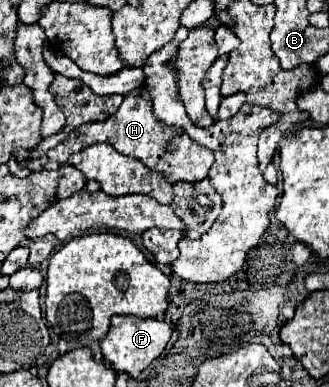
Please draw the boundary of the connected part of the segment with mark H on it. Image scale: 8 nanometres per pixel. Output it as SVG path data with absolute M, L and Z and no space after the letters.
M145 87L127 93L121 107L111 117L99 123L91 123L91 131L79 129L63 137L63 141L57 147L53 147L47 155L51 161L65 163L73 153L79 153L83 147L87 147L89 143L97 143L97 141L105 141L113 145L119 153L139 159L151 171L157 171L169 177L167 179L169 183L201 181L207 177L207 171L213 165L213 151L197 145L189 135L181 131L181 127L165 125L153 115L153 101Z

